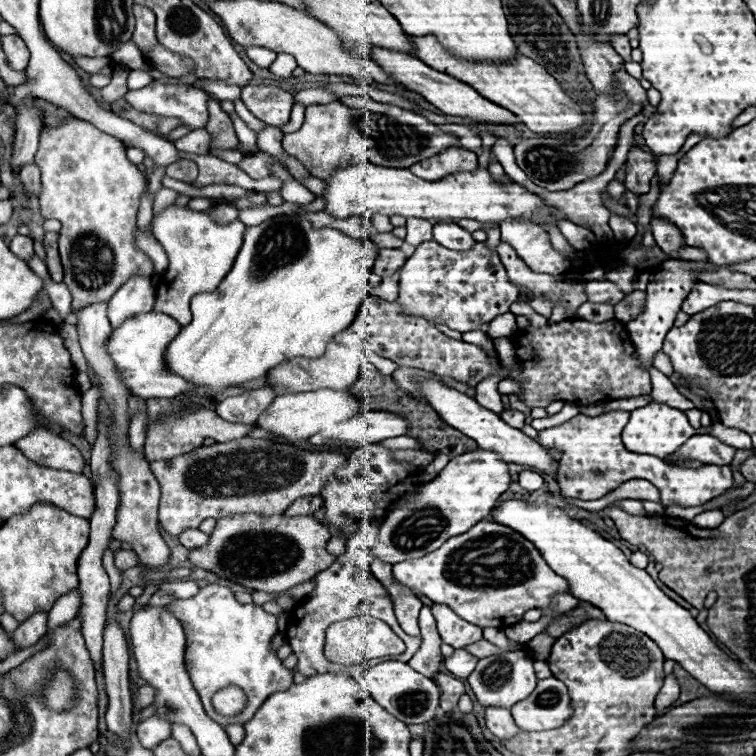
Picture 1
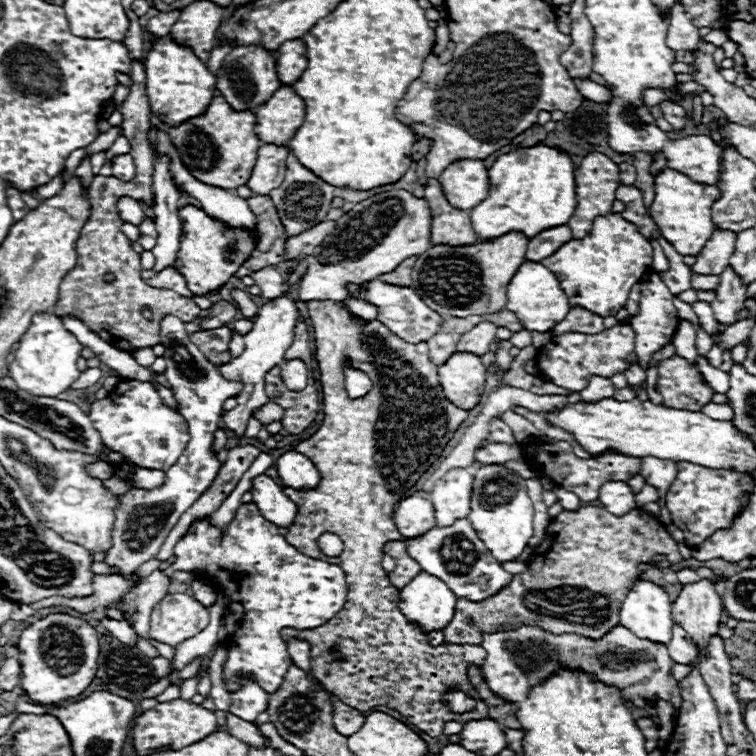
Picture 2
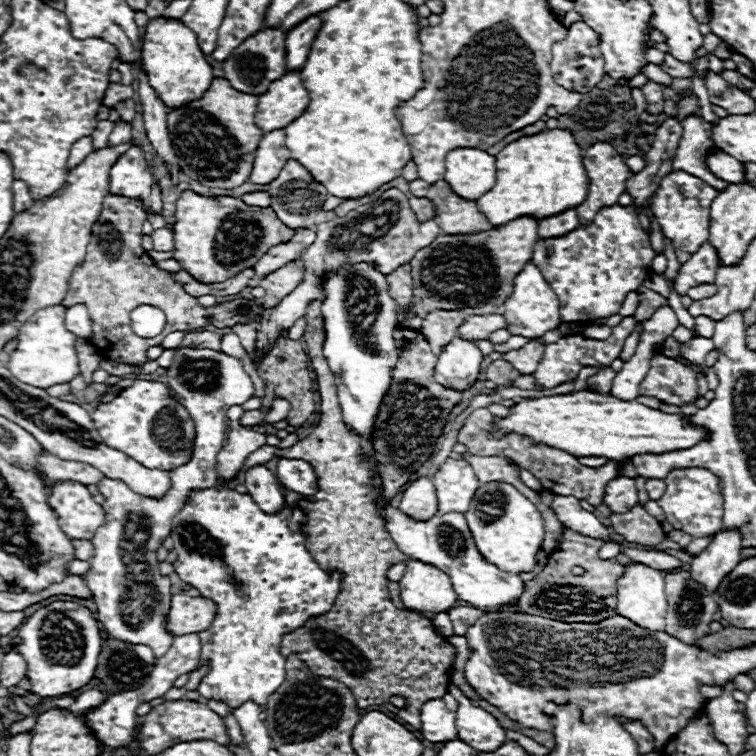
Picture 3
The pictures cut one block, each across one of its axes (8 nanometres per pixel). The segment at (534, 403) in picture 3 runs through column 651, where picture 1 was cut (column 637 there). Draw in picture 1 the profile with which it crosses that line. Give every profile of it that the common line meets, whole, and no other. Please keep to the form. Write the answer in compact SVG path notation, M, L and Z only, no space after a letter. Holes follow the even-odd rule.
M650 402L648 406L642 406L642 408L636 408L630 412L630 420L622 430L622 440L630 452L666 458L668 454L676 452L692 434L696 434L696 430L688 424L688 418L682 410L670 408L666 404Z

